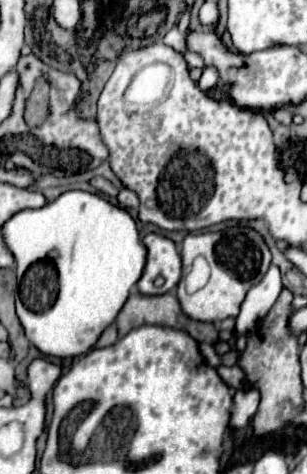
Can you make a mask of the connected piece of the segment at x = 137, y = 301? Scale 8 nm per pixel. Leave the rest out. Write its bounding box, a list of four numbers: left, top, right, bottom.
[115,293,219,343]

